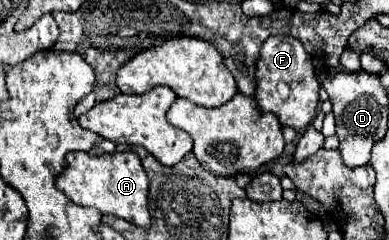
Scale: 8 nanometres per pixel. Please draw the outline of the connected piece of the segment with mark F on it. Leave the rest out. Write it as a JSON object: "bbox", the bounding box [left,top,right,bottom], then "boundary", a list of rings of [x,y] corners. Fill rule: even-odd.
{"bbox":[256,36,320,130],"boundary":[[[270,36],[260,52],[260,60],[256,64],[256,102],[262,112],[272,112],[278,116],[282,126],[292,126],[294,130],[304,130],[316,116],[318,108],[318,90],[320,84],[316,80],[312,58],[304,52],[302,42],[292,36]],[[284,82],[288,86],[288,94],[282,96],[278,92],[278,84]]]}

